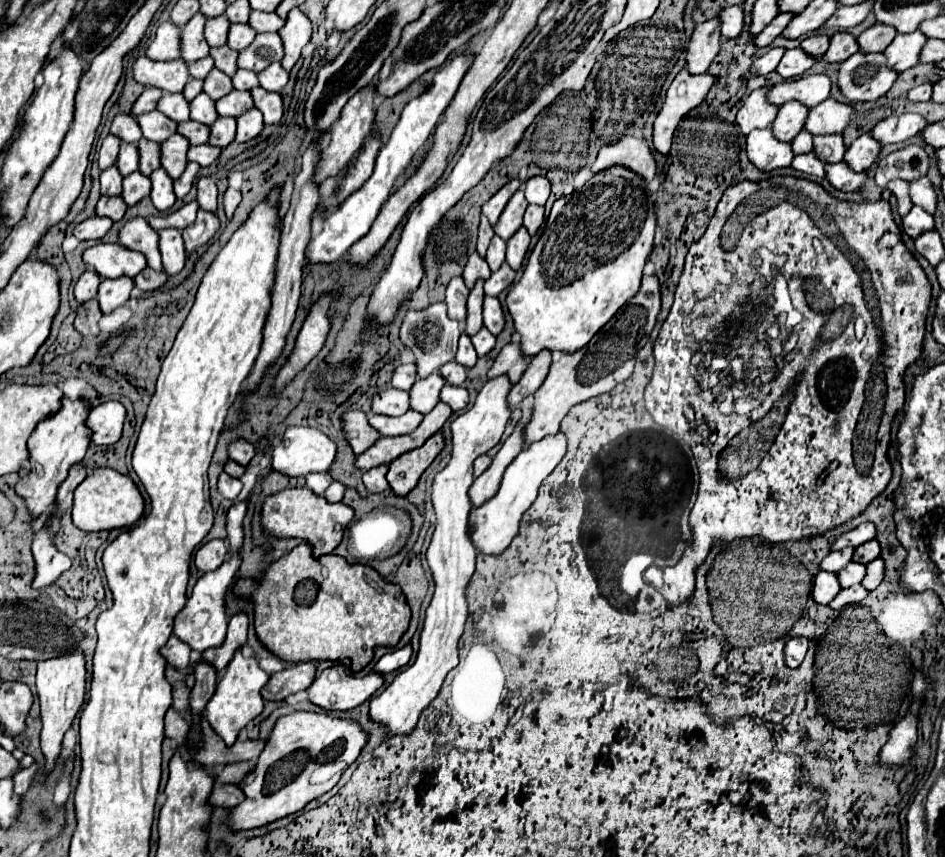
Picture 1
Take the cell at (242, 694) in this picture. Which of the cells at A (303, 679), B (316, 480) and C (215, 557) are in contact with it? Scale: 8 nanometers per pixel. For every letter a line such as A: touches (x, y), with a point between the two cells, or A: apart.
A: touches (263, 688)
B: apart
C: apart

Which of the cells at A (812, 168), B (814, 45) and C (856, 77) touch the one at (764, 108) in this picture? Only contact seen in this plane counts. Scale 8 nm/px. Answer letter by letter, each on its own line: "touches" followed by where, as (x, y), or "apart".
A: apart
B: apart
C: apart

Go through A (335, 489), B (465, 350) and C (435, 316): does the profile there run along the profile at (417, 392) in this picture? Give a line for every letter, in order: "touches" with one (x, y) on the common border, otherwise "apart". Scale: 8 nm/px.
A: apart
B: apart
C: touches (428, 375)

